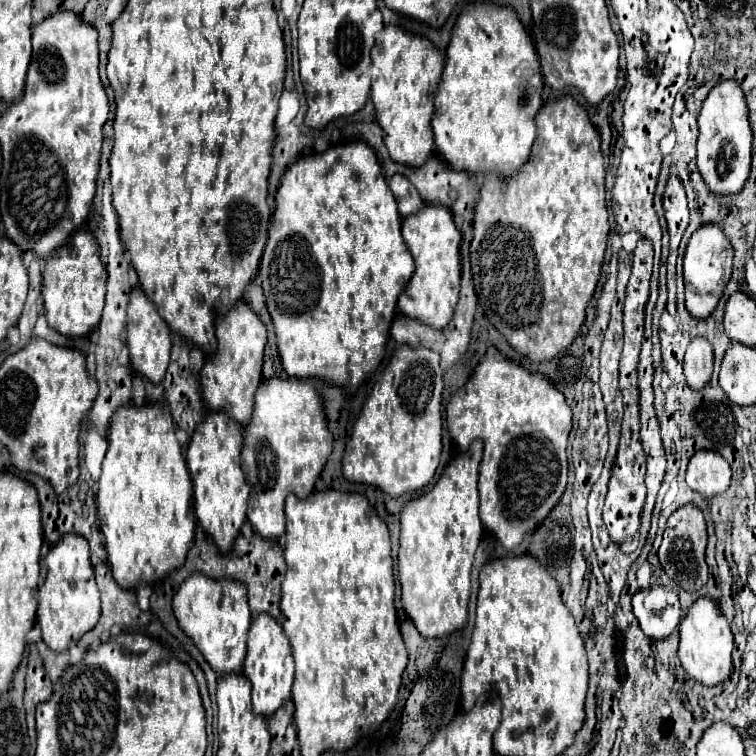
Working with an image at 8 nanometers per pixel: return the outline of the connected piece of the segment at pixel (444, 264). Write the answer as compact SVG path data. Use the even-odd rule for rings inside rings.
M424 206L420 212L402 220L402 236L416 260L414 276L408 288L400 294L400 314L424 322L436 330L442 330L454 316L460 294L460 240L462 234L454 224L454 218L444 206Z

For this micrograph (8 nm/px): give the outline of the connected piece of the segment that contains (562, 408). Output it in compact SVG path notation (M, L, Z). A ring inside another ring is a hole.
M490 350L470 380L446 404L446 424L462 452L472 440L484 442L480 462L480 518L506 550L536 530L558 504L568 478L566 444L572 410L564 394L542 374L532 374Z

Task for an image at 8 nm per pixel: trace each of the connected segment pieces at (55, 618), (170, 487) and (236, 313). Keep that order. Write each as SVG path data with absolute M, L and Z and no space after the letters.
M66 534L50 548L40 562L38 584L38 624L42 640L54 652L64 652L72 642L78 642L90 632L100 618L100 594L94 582L94 568L90 564L90 550L84 536Z
M162 402L140 408L118 408L110 424L108 452L104 456L102 476L98 482L98 522L104 534L108 564L120 588L134 590L140 582L148 582L152 586L160 582L170 570L184 564L196 528L196 520L192 514L192 494L194 488L182 456L182 446L176 438L176 424L172 422L168 406Z
M238 302L226 316L216 320L218 352L208 358L200 370L202 396L210 410L224 410L236 418L240 426L246 426L252 418L254 394L262 382L262 354L266 346L266 328L262 320L250 310L246 302Z

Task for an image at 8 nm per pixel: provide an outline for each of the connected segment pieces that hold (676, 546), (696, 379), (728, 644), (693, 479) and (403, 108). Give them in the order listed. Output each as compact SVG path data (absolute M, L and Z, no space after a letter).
M692 502L680 506L678 510L672 512L672 516L666 522L664 538L658 550L660 564L664 572L676 580L676 584L684 590L700 590L706 580L708 580L708 566L704 560L704 550L706 550L706 520Z
M702 336L694 338L688 344L686 356L684 356L684 376L694 390L702 390L710 380L712 362L714 362L712 344Z
M698 596L696 602L688 608L686 616L680 622L680 662L688 676L704 686L714 686L718 682L724 682L732 670L732 648L734 648L734 636L728 626L728 620L720 612L718 604L706 596Z
M698 450L688 462L686 482L692 490L704 496L714 496L728 488L730 476L730 462L724 456L714 454L712 450Z
M386 26L372 48L370 84L376 120L384 132L390 158L404 166L422 166L434 154L434 136L430 118L434 94L444 70L444 56L426 40L404 32L398 26Z

